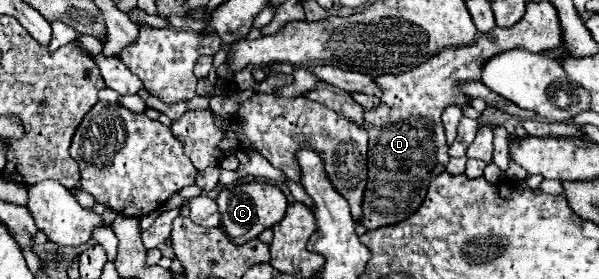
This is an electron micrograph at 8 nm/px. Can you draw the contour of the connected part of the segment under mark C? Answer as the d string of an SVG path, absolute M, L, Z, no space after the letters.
M253 180L253 182L245 182L245 184L223 188L217 194L215 202L217 202L219 214L221 214L221 228L225 230L225 234L237 246L257 238L263 230L267 230L273 224L277 224L285 216L285 210L287 210L285 194L275 184L261 182L261 180Z

